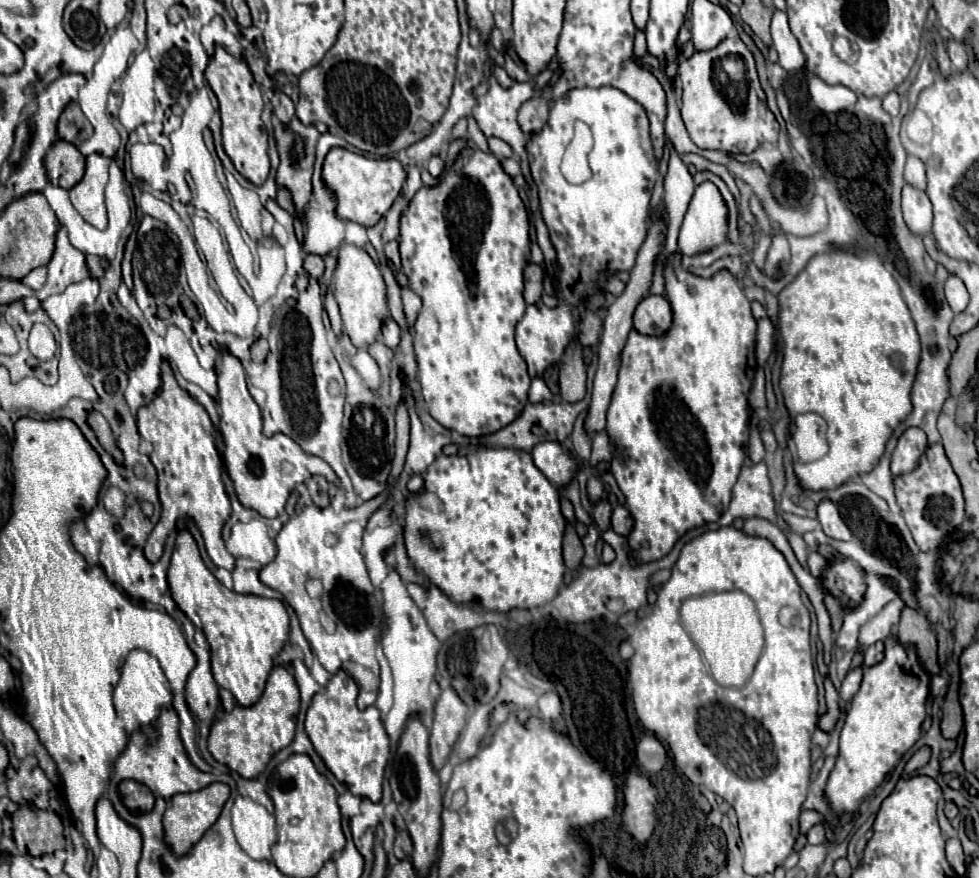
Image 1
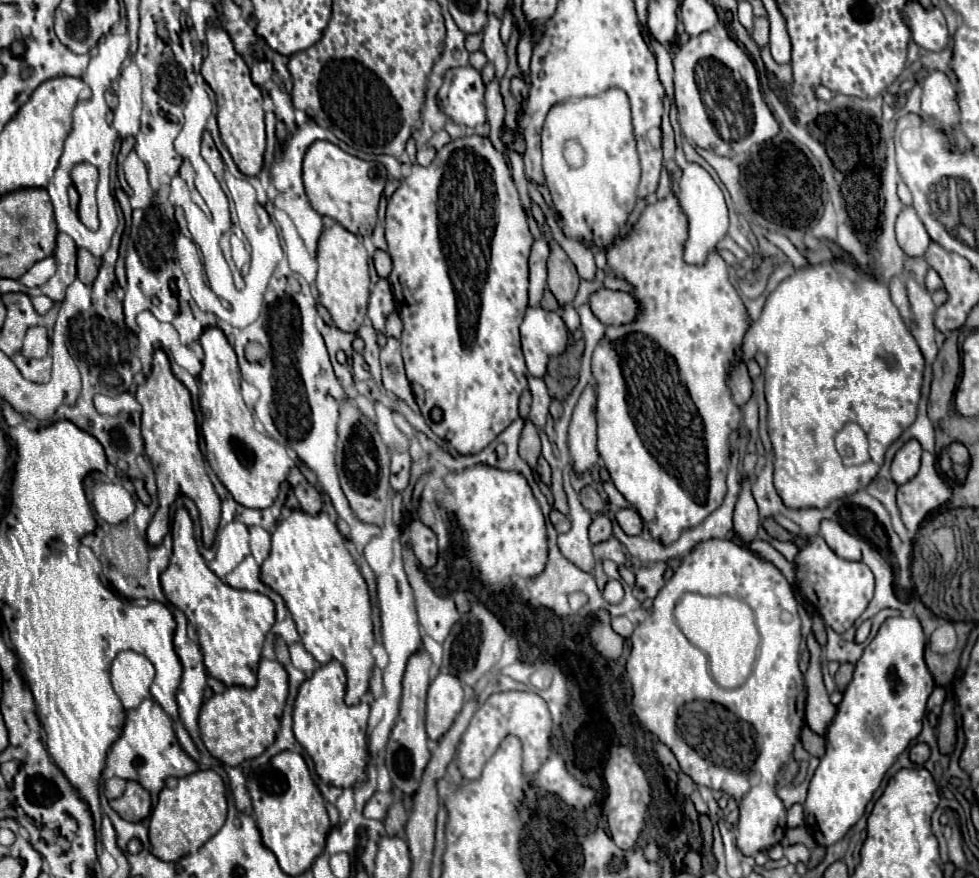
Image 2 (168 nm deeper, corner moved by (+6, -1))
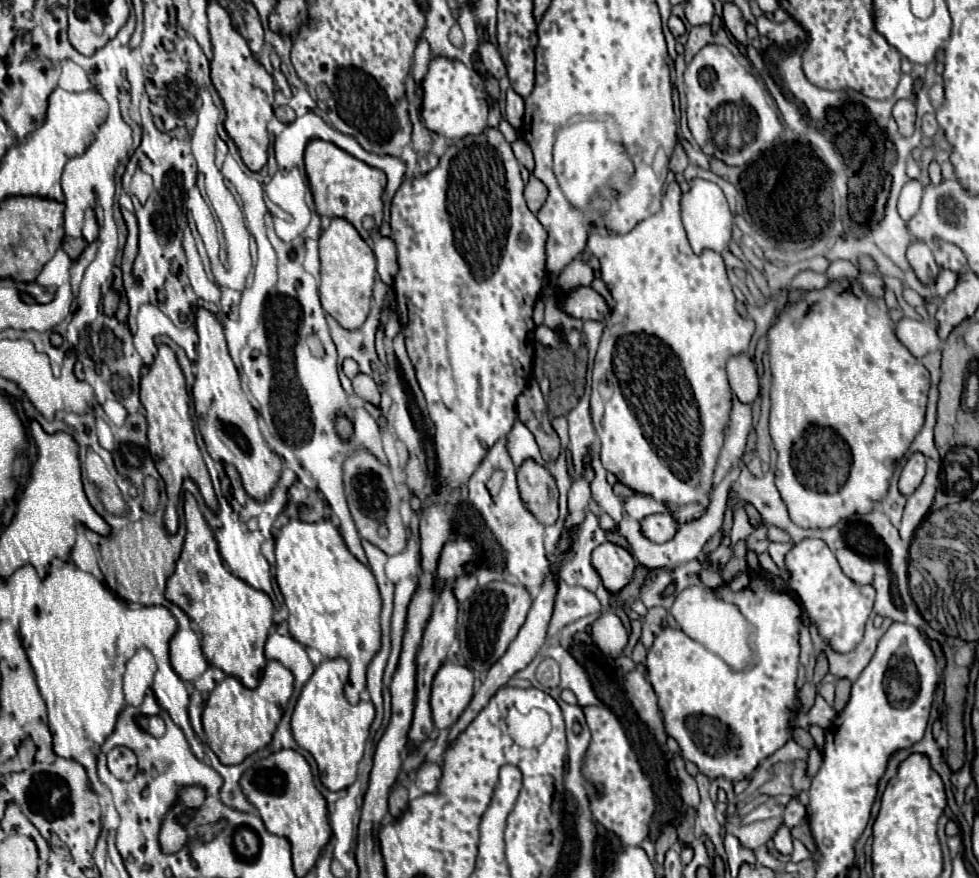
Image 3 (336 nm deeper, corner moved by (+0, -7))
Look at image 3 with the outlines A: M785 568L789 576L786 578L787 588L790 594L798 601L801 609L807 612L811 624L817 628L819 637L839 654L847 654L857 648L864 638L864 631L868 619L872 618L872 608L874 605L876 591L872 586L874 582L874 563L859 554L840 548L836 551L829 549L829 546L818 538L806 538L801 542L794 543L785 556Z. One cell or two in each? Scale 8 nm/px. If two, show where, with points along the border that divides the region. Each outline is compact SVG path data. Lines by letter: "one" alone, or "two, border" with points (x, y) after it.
A: two, border (834, 551), (833, 553), (840, 569), (845, 574), (858, 585), (871, 585)

